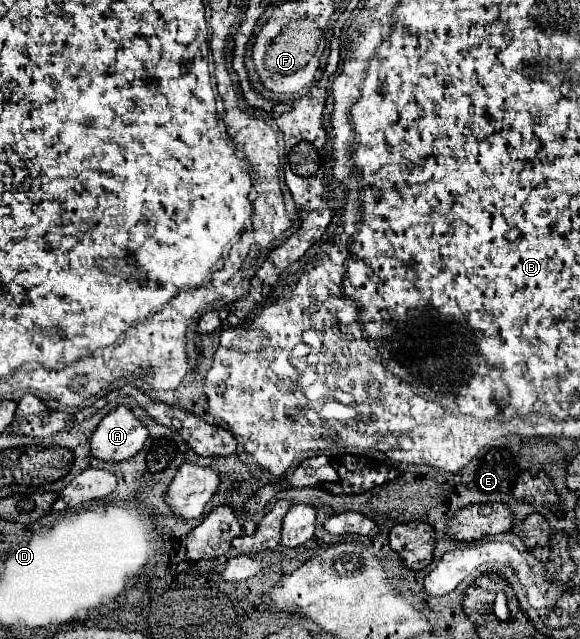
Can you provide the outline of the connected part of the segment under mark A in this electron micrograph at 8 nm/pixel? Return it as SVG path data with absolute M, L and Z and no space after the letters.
M117 407L93 431L89 455L101 461L125 461L143 447L145 439L147 429L135 419L129 407Z

